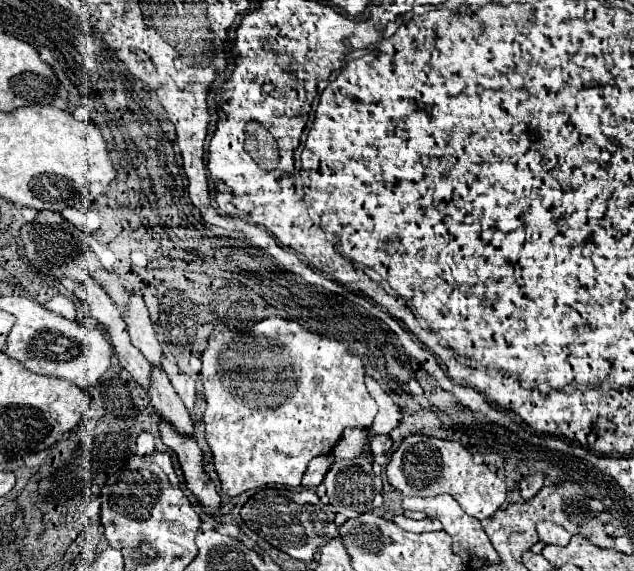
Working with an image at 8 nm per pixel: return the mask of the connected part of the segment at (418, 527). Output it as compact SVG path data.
M397 515L393 519L403 531L411 531L411 533L425 533L425 531L441 531L441 523L437 519L423 519L423 521L413 521L407 519L405 515Z

